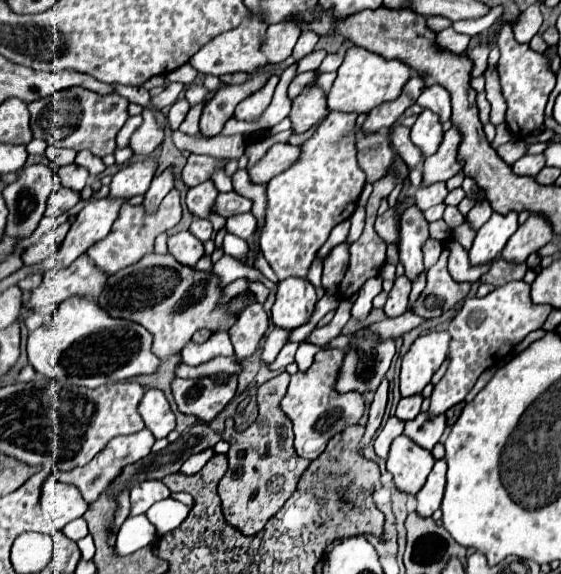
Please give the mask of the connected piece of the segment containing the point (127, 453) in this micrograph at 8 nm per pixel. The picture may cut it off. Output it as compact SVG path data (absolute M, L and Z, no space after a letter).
M142 429L140 433L124 435L124 437L112 439L112 441L106 445L106 449L104 449L100 455L96 455L96 457L92 459L92 463L88 463L88 465L76 467L76 469L72 469L72 471L65 472L54 469L52 474L58 481L68 483L68 485L74 485L78 491L82 491L86 503L90 505L90 503L94 503L94 501L112 485L112 481L120 475L120 471L122 471L126 465L132 465L132 463L138 463L140 459L144 459L144 457L150 453L152 445L154 445L154 437L150 435L148 429Z

